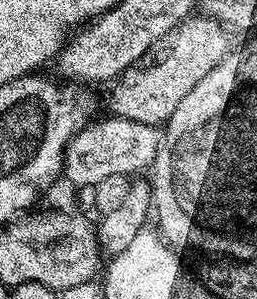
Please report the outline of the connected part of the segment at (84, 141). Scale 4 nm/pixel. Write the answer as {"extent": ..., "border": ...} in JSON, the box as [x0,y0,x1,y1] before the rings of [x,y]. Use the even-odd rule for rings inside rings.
{"extent":[62,116,162,188],"border":[[[105,116],[97,122],[91,121],[66,145],[62,161],[62,174],[74,186],[93,188],[107,176],[138,176],[149,171],[162,143],[162,130],[156,126],[140,124],[117,116]]]}

